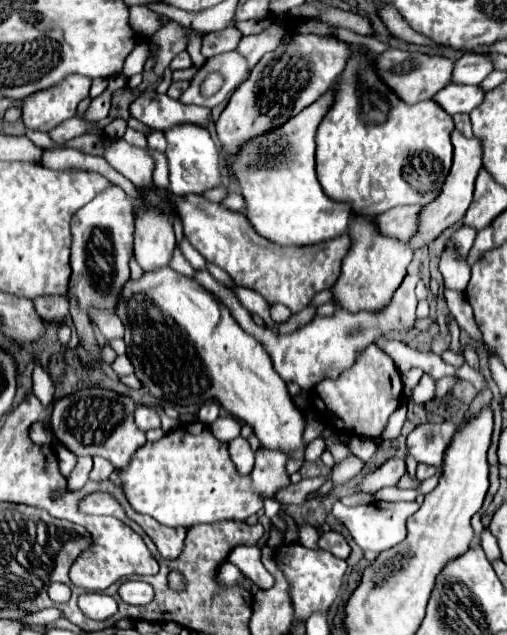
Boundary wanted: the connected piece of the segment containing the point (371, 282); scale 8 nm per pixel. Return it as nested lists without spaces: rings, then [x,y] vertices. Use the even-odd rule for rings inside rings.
[[[368,218],[352,220],[350,236],[352,236],[352,248],[342,262],[340,280],[330,288],[332,298],[338,304],[338,308],[344,308],[348,312],[382,310],[386,306],[386,300],[392,298],[394,290],[404,280],[412,254],[402,242],[380,236],[376,226],[370,224]]]

